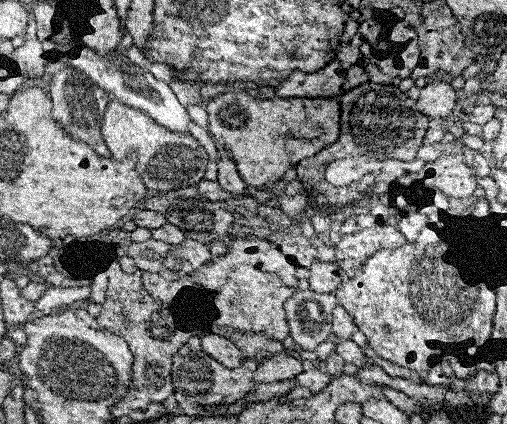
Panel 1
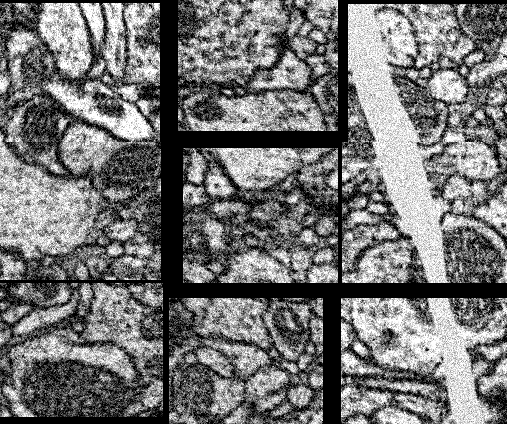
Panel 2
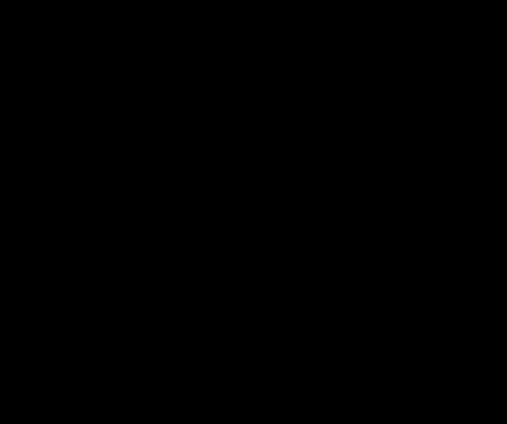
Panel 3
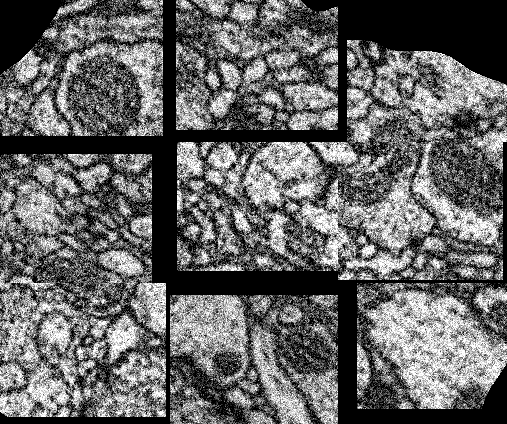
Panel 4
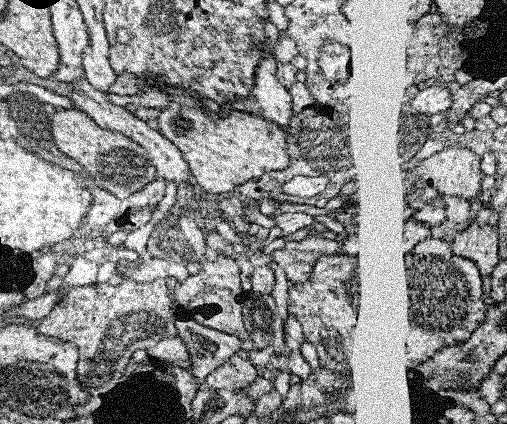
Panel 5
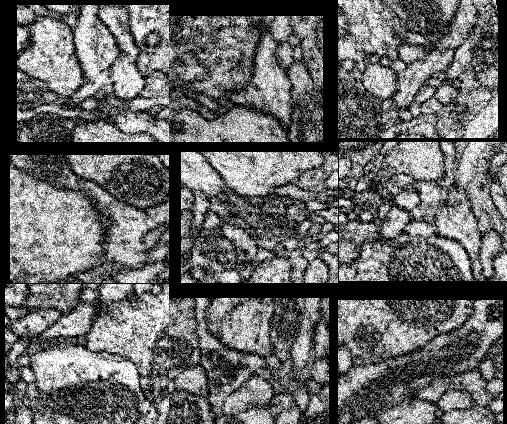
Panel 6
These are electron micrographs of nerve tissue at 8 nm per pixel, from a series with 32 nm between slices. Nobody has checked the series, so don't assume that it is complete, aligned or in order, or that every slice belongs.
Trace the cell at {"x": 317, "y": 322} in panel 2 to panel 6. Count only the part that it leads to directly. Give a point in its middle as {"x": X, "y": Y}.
{"x": 323, "y": 343}

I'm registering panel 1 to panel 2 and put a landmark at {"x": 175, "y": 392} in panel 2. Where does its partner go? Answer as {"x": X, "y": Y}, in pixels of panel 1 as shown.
{"x": 173, "y": 380}

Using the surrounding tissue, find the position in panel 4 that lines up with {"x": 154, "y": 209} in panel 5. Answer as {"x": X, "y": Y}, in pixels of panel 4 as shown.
{"x": 298, "y": 300}

